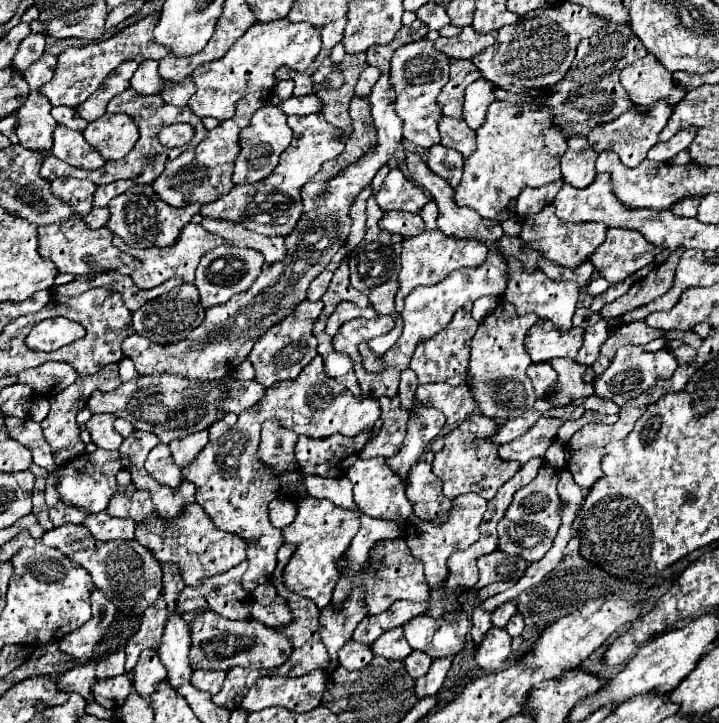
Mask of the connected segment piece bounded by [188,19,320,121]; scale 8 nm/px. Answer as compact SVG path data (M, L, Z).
M288 19L254 23L222 59L196 67L196 71L190 75L196 85L196 93L188 99L188 107L198 117L216 117L220 121L232 119L236 113L236 103L242 97L274 87L274 71L278 67L288 65L294 71L306 71L318 57L318 51L318 31L308 23L292 23Z

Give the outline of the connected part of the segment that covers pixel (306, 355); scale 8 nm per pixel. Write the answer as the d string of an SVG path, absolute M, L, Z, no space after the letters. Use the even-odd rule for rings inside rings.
M304 301L300 303L300 307L296 307L296 311L292 311L292 315L288 315L288 319L280 321L276 327L270 327L264 335L258 337L254 349L248 355L256 369L258 383L262 383L264 387L272 387L278 381L296 379L296 375L306 367L306 363L316 357L316 337L312 333L312 327L320 311L322 311L320 301L316 303Z

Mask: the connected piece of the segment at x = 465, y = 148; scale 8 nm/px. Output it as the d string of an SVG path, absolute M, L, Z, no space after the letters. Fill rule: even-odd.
M442 115L438 121L438 131L442 137L442 145L460 151L464 157L472 155L472 151L476 149L476 133L468 127L464 119Z

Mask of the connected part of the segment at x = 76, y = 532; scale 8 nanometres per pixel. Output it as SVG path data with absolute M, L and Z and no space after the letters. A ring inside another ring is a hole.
M62 525L52 531L48 531L42 539L44 545L60 549L68 559L80 563L84 569L88 569L94 585L118 607L120 615L142 615L148 607L152 607L162 591L160 591L160 579L162 569L160 563L156 563L156 557L150 549L142 547L136 539L124 541L96 541L90 531L84 525Z

